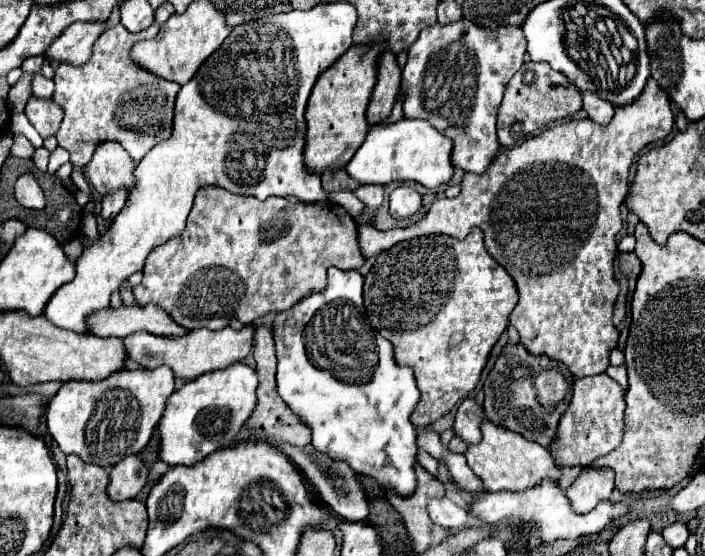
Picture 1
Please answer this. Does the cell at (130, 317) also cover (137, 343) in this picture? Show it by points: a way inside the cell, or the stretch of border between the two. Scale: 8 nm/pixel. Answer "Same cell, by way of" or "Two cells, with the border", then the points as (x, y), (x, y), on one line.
Two cells, with the border (123, 339), (127, 335), (138, 333), (139, 331), (163, 337), (182, 337), (184, 334), (187, 334), (187, 331)

